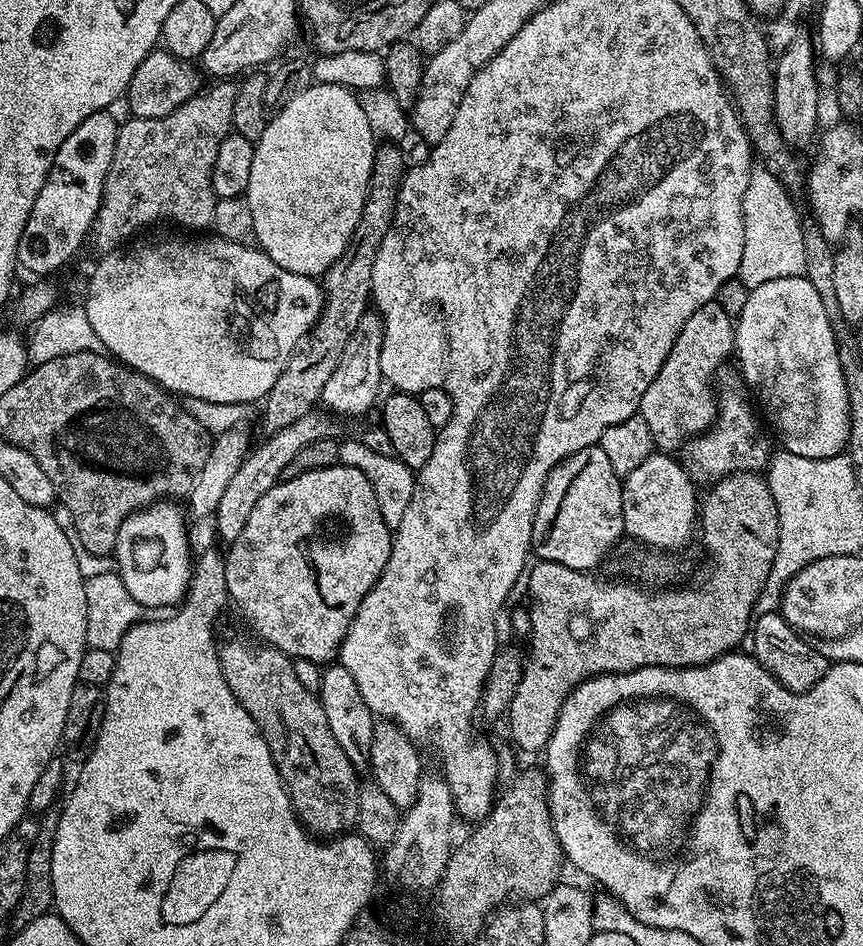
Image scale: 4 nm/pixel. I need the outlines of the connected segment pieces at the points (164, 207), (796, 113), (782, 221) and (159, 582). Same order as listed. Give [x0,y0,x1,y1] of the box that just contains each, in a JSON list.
[[90,82,237,254],[774,32,820,150],[738,166,806,289],[114,502,194,609]]

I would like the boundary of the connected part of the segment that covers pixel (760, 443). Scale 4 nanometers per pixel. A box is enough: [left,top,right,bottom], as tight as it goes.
[682,371,774,482]

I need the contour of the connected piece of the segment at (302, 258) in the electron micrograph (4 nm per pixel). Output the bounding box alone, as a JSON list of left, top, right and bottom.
[246,82,378,278]

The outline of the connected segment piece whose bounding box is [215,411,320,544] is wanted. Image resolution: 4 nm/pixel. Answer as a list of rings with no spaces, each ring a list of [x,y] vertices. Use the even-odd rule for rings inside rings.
[[[312,411],[308,415],[303,415],[290,426],[284,427],[271,433],[258,448],[257,446],[246,455],[239,472],[232,477],[229,485],[224,492],[222,500],[216,510],[215,517],[217,520],[218,537],[221,541],[231,544],[239,540],[242,527],[245,526],[247,518],[254,506],[257,505],[258,499],[262,498],[267,490],[279,483],[280,474],[284,467],[292,461],[292,458],[304,447],[316,441],[316,422],[319,420],[319,413]]]

